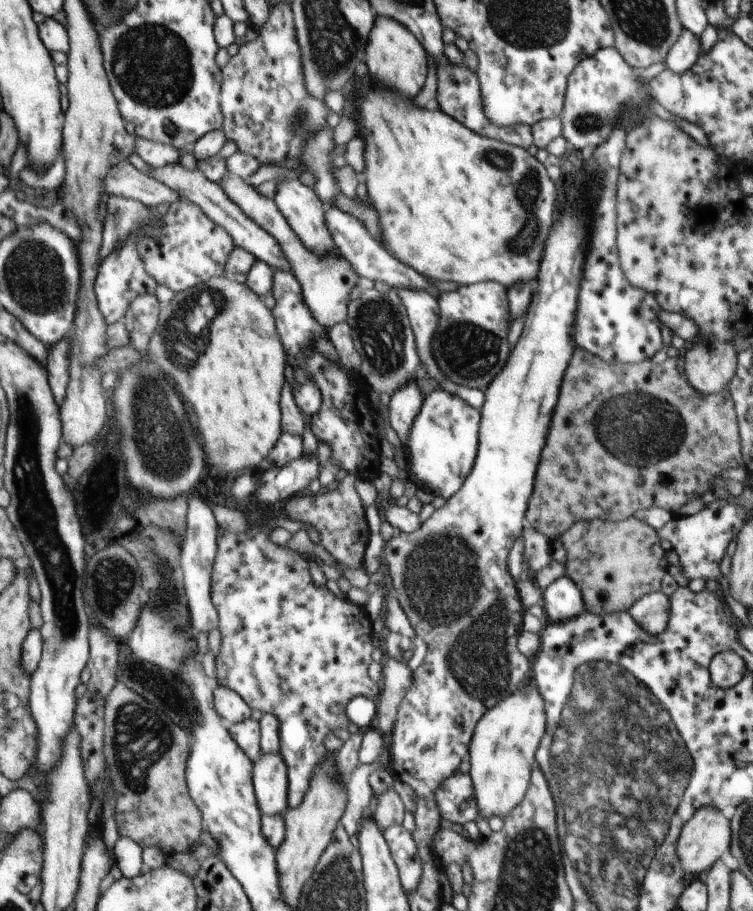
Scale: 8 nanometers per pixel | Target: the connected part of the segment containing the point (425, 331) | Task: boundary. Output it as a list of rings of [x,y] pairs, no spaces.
[[[397,289],[400,301],[406,310],[406,315],[414,336],[416,351],[420,364],[425,369],[426,376],[433,378],[444,388],[450,384],[442,372],[436,367],[433,355],[430,355],[430,344],[438,321],[438,304],[436,298],[423,291],[411,289]]]

